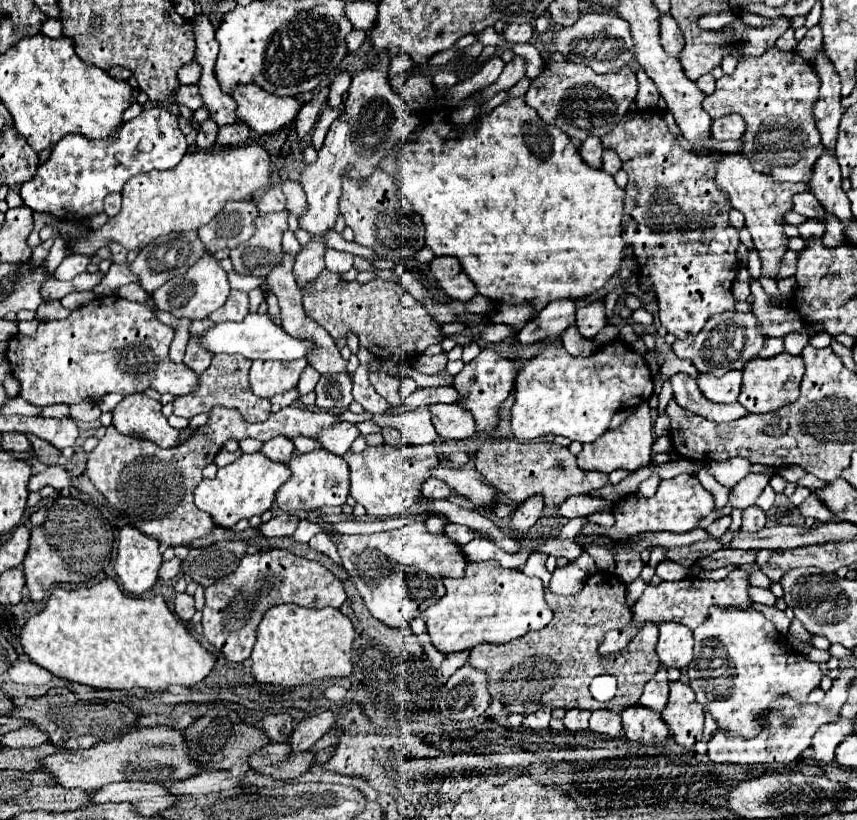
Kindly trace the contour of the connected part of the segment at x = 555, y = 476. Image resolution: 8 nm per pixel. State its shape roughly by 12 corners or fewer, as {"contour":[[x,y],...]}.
{"contour":[[485,439],[475,469],[509,499],[557,509],[609,485],[567,447]]}

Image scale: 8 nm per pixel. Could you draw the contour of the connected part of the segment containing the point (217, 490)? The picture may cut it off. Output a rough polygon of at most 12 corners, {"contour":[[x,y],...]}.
{"contour":[[261,451],[203,479],[195,505],[219,527],[263,515],[289,479]]}

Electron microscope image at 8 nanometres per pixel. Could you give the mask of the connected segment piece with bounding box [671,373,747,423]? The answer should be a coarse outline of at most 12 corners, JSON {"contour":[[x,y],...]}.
{"contour":[[673,375],[675,399],[705,419],[727,423],[747,415],[737,401],[717,405],[705,399],[695,379]]}

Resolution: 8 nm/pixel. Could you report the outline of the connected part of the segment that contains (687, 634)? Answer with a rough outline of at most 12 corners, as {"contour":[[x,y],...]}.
{"contour":[[659,625],[657,655],[667,667],[687,667],[693,633],[685,625]]}

